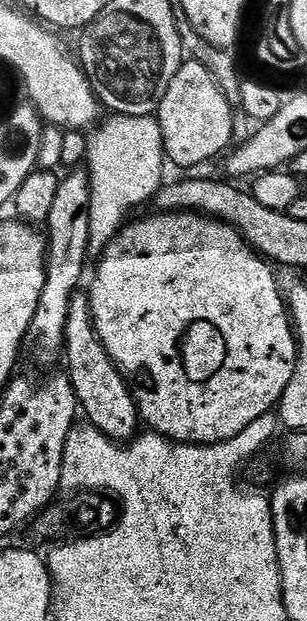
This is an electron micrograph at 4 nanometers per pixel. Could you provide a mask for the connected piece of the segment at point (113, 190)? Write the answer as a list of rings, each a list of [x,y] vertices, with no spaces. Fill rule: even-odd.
[[[110,114],[108,118],[90,134],[94,135],[89,139],[89,164],[87,164],[91,185],[89,253],[93,257],[104,254],[114,237],[126,226],[130,218],[128,215],[136,207],[143,206],[148,199],[150,202],[161,190],[163,180],[166,178],[164,175],[167,160],[163,133],[156,118],[152,115],[114,114]]]

